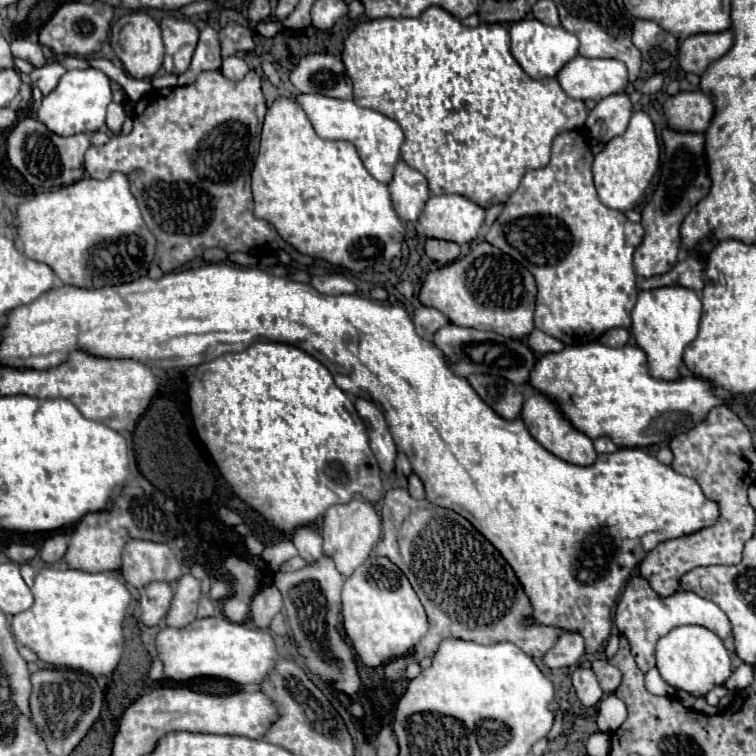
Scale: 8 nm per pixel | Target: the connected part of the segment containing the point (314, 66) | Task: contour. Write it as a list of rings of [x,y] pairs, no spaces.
[[[305,55],[293,69],[291,83],[299,93],[319,93],[335,99],[353,99],[351,79],[345,75],[345,65],[337,55]]]

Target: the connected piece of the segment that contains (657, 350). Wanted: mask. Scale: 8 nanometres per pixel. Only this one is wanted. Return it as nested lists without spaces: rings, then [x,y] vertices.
[[[671,285],[639,291],[637,303],[633,307],[633,327],[631,333],[649,353],[649,369],[653,369],[653,377],[679,377],[679,365],[683,361],[683,349],[697,337],[699,319],[701,319],[701,299],[693,289]]]

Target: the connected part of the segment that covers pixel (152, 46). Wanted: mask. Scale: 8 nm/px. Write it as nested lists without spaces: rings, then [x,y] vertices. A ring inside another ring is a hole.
[[[135,11],[129,15],[123,15],[111,29],[111,47],[119,61],[123,63],[125,71],[133,79],[147,79],[153,77],[161,65],[163,65],[163,41],[161,41],[161,29],[153,17],[149,17],[145,11]]]

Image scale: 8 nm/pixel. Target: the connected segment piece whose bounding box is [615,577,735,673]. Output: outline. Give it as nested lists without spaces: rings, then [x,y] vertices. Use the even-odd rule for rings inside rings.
[[[633,577],[625,585],[625,591],[623,591],[623,595],[617,603],[617,611],[615,611],[615,625],[629,639],[631,653],[643,673],[647,673],[651,667],[655,667],[657,641],[679,625],[703,625],[703,627],[711,629],[713,633],[717,633],[729,651],[735,651],[733,625],[731,625],[729,617],[713,601],[703,599],[689,591],[677,591],[673,597],[661,599],[661,597],[657,597],[657,593],[653,593],[649,583],[641,577]]]

